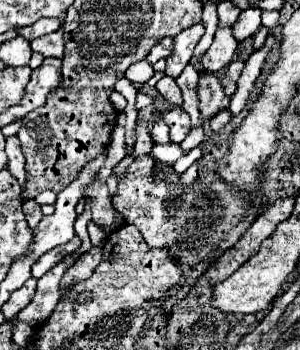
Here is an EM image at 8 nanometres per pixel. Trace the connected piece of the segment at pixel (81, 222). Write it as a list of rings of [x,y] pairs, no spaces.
[[[86,197],[84,212],[79,216],[75,221],[74,229],[77,235],[82,239],[82,244],[79,249],[77,249],[77,253],[81,253],[81,251],[87,251],[92,246],[91,240],[89,238],[89,234],[87,231],[87,226],[91,222],[91,200]]]

